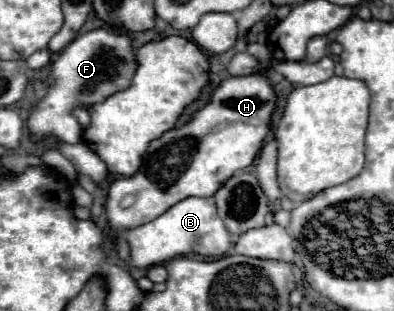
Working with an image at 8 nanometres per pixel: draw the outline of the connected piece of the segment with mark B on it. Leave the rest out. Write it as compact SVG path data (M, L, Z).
M184 198L166 210L156 220L128 230L128 244L132 250L132 264L136 268L150 268L164 264L176 256L200 254L200 256L224 256L230 248L230 232L222 218L218 218L216 206L208 198Z

